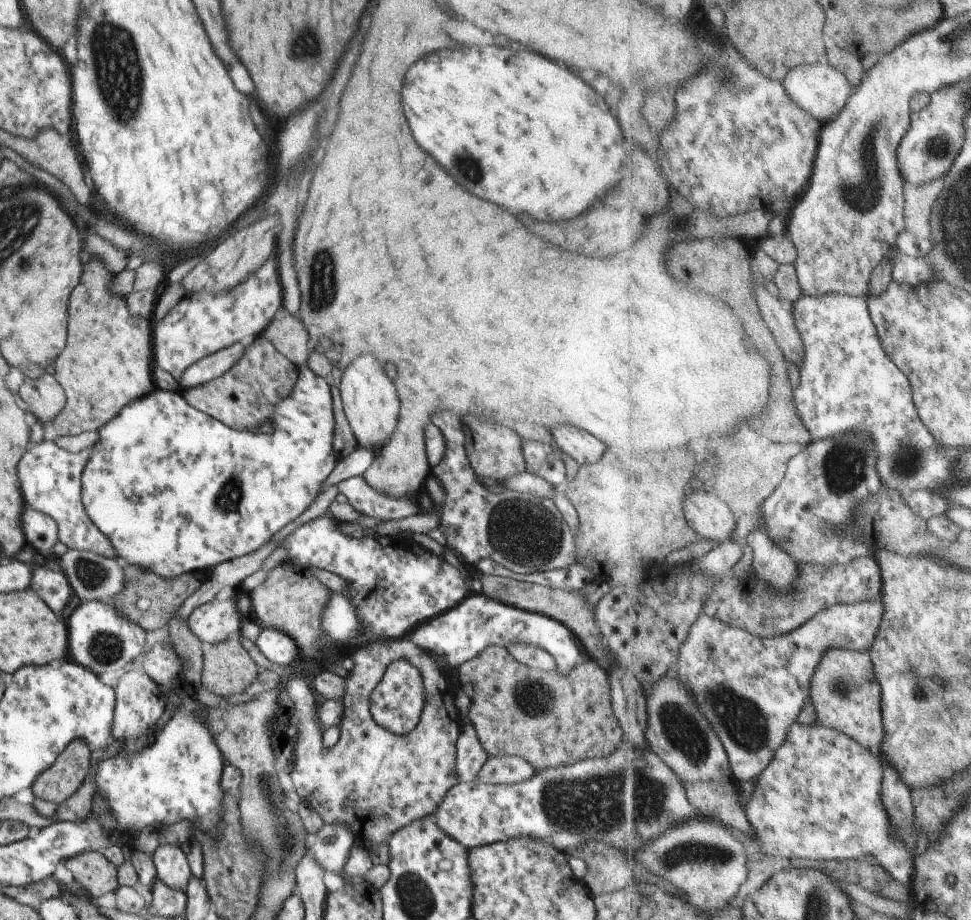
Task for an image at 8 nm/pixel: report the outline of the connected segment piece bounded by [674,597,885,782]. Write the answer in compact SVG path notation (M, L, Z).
M882 597L864 602L845 602L821 610L812 621L799 630L783 634L779 638L759 638L749 630L729 626L720 618L702 613L691 626L682 647L680 660L674 673L689 686L693 698L712 723L713 730L720 736L728 756L733 762L734 777L738 781L757 781L776 758L777 750L788 741L789 733L796 724L805 702L812 695L812 681L820 669L827 650L844 648L855 652L870 652L884 621L885 602Z

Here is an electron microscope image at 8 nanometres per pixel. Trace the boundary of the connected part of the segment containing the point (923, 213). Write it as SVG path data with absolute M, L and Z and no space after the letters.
M943 174L943 176L937 176L933 180L930 179L927 182L914 185L906 181L903 176L901 177L901 182L903 182L903 214L905 214L904 232L911 232L911 234L915 234L915 236L919 236L923 240L932 240L930 224L931 208L938 194L942 191L944 178L945 176Z

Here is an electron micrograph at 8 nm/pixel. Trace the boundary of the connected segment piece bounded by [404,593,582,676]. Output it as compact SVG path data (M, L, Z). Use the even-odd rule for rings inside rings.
M468 593L455 607L447 608L444 614L417 624L405 634L404 639L427 653L437 654L449 668L459 667L463 662L480 654L487 646L505 647L513 642L543 648L553 658L555 672L561 676L573 670L582 656L575 644L575 636L559 622L542 613L492 600L482 593Z

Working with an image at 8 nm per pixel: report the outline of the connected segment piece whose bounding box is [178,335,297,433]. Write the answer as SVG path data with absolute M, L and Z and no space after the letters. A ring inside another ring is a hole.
M258 335L254 340L248 341L243 356L224 374L205 382L205 385L180 389L178 393L191 408L221 422L227 432L246 433L256 430L265 420L269 421L273 414L271 408L281 398L289 396L296 377L296 367L278 354L271 342Z

